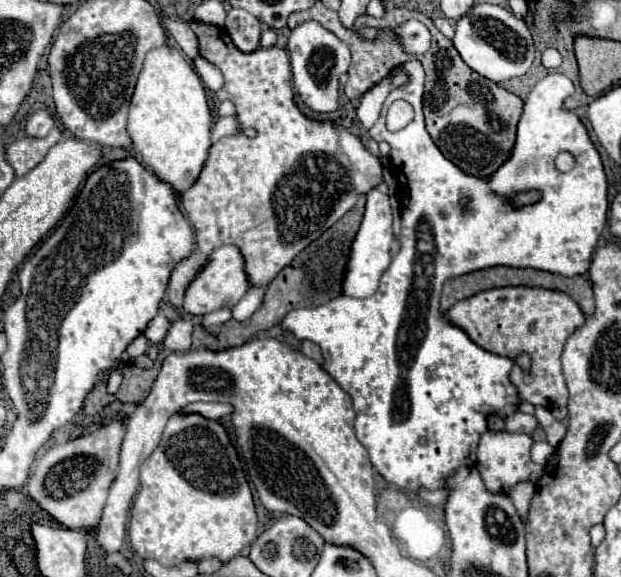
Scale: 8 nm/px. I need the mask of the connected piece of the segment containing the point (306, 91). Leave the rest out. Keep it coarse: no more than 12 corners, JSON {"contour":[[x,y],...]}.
{"contour":[[316,21],[288,39],[294,87],[314,113],[340,109],[350,49]]}

